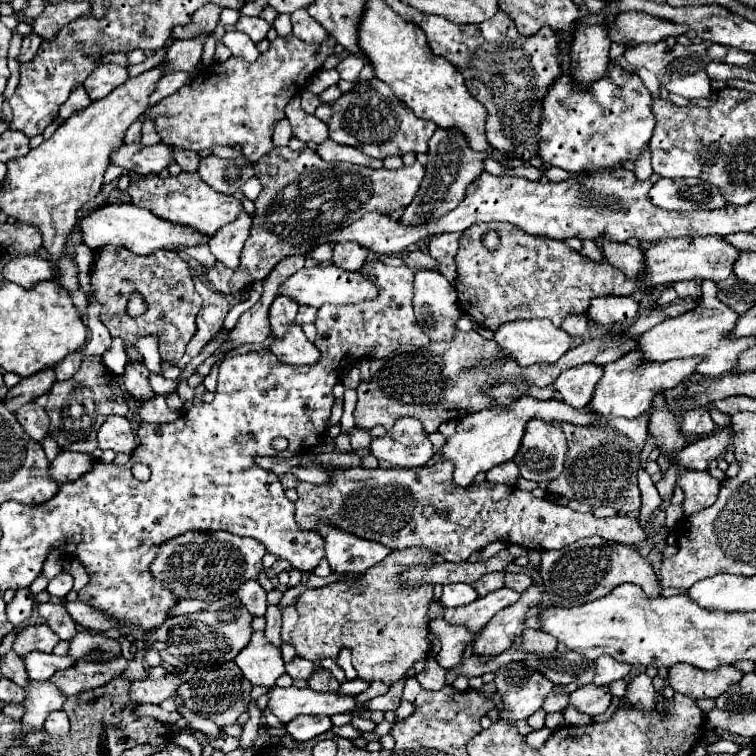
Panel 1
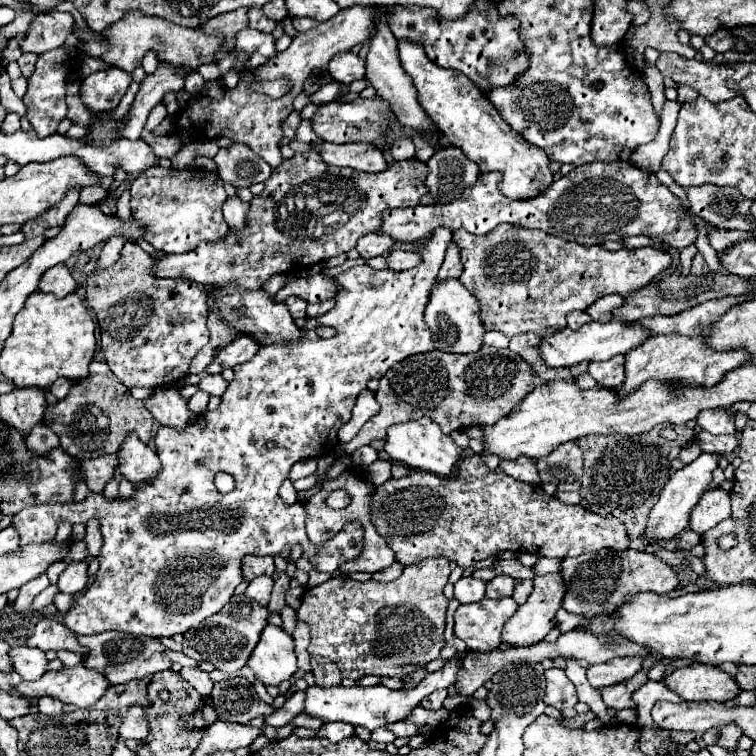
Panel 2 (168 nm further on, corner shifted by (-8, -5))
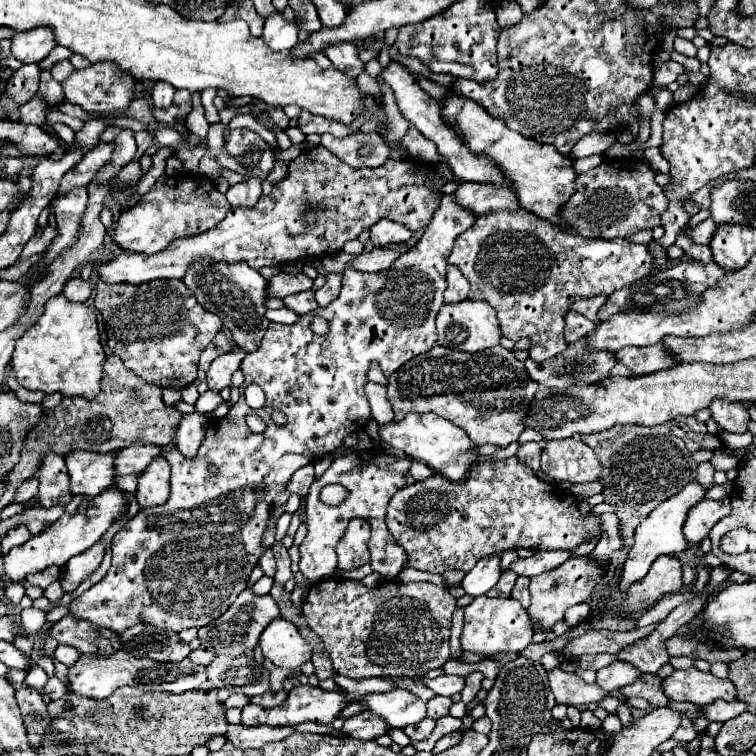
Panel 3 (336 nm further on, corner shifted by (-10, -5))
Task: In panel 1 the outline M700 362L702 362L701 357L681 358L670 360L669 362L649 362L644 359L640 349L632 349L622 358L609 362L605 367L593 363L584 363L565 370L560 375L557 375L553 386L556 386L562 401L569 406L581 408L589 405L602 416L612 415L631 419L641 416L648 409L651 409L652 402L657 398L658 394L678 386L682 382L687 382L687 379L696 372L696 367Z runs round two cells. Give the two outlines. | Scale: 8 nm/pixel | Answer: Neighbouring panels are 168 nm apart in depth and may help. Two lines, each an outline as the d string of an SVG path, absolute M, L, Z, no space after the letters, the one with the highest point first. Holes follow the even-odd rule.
M632 349L622 358L605 365L604 373L600 381L596 383L589 406L602 416L636 418L651 409L652 402L658 394L682 382L687 382L687 379L696 372L696 367L700 362L702 362L701 357L681 358L669 362L649 362L644 359L640 349Z
M593 363L576 365L557 375L553 383L560 398L569 406L581 408L592 400L596 383L604 373L604 367Z

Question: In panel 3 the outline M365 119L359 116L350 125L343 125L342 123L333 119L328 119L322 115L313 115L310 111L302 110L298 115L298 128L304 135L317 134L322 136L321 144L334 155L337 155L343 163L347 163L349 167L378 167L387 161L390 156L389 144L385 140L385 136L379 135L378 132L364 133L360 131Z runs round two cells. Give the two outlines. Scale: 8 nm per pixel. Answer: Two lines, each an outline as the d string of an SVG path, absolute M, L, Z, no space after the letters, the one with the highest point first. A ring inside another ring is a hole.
M302 110L298 115L298 128L304 135L323 133L331 133L334 137L342 138L346 135L351 135L355 131L359 131L363 126L365 119L359 116L350 125L343 125L342 123L333 119L328 119L322 115L313 115L310 111Z
M355 131L342 138L334 137L331 133L323 133L321 144L349 167L378 167L390 156L389 144L385 136L378 132L364 133Z

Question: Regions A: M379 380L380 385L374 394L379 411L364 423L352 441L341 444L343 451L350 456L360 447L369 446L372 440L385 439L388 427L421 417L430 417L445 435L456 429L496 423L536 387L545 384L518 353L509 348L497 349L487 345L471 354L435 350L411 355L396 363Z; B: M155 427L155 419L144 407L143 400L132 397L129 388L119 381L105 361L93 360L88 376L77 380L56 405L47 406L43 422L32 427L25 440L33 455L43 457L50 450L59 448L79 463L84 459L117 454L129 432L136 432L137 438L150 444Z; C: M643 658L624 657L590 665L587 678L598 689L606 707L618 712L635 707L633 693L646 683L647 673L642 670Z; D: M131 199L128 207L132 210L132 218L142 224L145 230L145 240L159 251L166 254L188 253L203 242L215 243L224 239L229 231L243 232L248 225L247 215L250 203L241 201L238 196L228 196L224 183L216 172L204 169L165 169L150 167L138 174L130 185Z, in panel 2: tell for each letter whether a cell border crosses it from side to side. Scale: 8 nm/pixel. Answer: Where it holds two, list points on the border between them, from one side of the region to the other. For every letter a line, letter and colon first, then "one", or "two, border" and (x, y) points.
A: one
B: two, border (42, 422), (47, 424), (56, 435), (59, 447)
C: two, border (641, 670), (622, 682), (602, 686), (598, 689)
D: two, border (228, 196), (223, 202), (222, 216), (229, 230)

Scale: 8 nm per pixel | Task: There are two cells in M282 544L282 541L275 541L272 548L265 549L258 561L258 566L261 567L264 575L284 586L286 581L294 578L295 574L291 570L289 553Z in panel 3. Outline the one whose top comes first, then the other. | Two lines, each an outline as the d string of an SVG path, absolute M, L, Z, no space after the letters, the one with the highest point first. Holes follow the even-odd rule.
M275 541L271 549L274 552L276 559L276 572L273 580L284 586L286 581L294 578L295 574L293 574L293 571L291 570L291 558L288 555L289 553L282 544L282 541Z
M271 548L265 549L262 557L258 561L258 566L261 567L264 575L274 578L276 572L276 559Z

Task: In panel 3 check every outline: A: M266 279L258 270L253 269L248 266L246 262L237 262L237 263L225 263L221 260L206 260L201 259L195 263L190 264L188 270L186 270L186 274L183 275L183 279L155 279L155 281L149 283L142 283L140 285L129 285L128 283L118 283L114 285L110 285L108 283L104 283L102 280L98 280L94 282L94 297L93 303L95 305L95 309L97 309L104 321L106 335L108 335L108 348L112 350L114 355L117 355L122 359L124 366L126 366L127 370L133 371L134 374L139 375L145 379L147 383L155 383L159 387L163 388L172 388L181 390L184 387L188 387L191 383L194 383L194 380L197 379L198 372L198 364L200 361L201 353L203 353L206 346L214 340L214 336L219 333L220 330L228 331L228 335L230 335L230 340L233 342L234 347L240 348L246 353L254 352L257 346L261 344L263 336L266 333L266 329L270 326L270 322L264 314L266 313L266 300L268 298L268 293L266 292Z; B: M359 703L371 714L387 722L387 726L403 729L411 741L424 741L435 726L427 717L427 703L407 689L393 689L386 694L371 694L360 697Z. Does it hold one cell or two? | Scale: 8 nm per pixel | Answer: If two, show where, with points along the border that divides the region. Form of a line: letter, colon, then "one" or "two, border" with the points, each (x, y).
A: two, border (180, 280), (204, 307), (220, 319), (224, 328)
B: two, border (426, 715), (416, 724), (409, 724), (403, 730)

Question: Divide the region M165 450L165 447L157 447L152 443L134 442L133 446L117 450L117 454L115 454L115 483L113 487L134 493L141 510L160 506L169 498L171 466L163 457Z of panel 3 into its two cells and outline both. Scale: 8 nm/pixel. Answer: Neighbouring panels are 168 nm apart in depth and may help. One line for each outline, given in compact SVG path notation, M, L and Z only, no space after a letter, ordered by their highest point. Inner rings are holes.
M134 442L133 446L117 450L113 487L135 494L139 475L146 472L152 460L163 455L165 450L165 447L157 447L147 442Z
M159 455L152 460L146 472L139 475L138 490L135 492L135 497L141 510L166 503L171 493L170 486L170 463L168 463L163 455Z

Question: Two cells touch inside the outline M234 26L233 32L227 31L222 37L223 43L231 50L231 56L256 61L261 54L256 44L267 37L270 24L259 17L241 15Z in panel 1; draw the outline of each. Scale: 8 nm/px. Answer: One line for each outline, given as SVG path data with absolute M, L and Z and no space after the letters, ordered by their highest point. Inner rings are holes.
M241 15L234 26L236 30L248 34L250 39L257 43L262 42L262 40L267 37L266 35L271 28L266 20L259 17L248 17L245 15Z
M239 30L227 31L222 37L222 41L231 50L231 56L245 58L248 62L256 61L261 54L258 46L256 46L257 42Z

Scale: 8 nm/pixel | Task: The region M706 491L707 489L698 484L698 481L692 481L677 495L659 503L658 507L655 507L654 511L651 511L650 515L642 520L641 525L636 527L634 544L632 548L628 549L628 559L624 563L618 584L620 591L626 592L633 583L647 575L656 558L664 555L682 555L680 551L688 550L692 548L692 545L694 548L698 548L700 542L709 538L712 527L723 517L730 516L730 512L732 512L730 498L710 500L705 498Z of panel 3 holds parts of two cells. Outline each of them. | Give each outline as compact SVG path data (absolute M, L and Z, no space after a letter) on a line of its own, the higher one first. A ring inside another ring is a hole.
M692 481L692 483L688 483L686 487L683 487L677 495L673 495L667 501L659 503L658 507L655 507L654 511L651 511L650 515L642 520L641 525L636 527L634 544L632 548L628 549L628 559L624 563L618 584L620 591L626 592L633 583L640 581L647 575L656 558L664 555L682 555L680 551L689 549L683 533L684 522L686 522L688 510L705 498L706 491L707 489L698 484L698 481Z
M729 497L721 500L710 500L703 498L697 505L688 510L686 522L684 522L683 533L687 541L687 546L698 548L700 542L709 538L712 527L723 519L730 516L732 512Z

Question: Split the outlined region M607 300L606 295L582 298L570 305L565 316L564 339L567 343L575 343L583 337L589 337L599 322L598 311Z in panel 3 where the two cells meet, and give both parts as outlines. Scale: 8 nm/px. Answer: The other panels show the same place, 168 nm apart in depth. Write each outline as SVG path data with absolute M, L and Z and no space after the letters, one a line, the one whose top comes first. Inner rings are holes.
M597 295L597 297L582 298L574 301L574 303L570 305L570 310L584 315L584 317L594 321L594 323L600 324L598 311L601 310L602 305L604 305L606 300L606 295Z
M568 310L565 316L564 339L567 343L575 343L575 341L582 340L583 337L589 337L597 326L597 323L584 315Z

